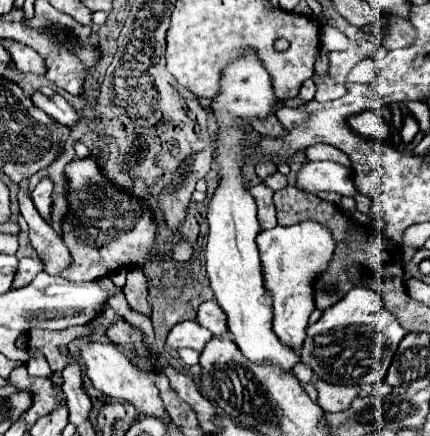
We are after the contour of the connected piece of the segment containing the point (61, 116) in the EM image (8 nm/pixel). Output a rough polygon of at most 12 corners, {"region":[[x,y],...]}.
{"region":[[62,95],[46,97],[34,101],[62,125],[74,127],[84,119]]}

